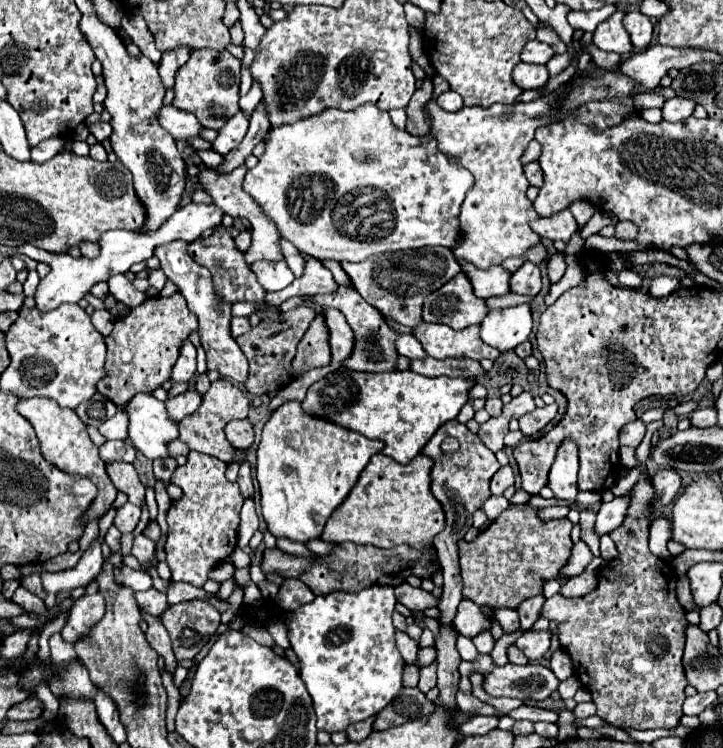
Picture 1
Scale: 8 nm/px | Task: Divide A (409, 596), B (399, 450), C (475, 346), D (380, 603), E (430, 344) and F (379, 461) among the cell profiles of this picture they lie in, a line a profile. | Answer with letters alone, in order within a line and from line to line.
A
B
C E
D
F

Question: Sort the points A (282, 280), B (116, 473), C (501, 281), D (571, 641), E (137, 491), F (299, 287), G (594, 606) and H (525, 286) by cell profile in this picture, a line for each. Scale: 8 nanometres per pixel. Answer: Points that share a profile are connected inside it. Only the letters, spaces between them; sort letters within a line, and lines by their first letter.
A
B E
C
D G
F
H

